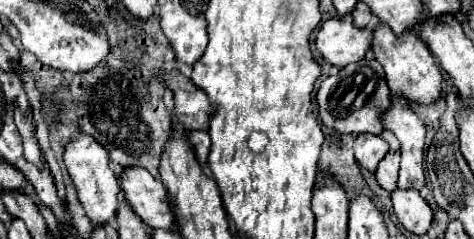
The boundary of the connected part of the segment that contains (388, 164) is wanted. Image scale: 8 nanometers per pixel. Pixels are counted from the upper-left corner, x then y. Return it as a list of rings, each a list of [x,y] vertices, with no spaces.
[[[384,129],[380,133],[380,137],[384,141],[388,141],[390,145],[390,151],[386,153],[386,157],[378,163],[378,169],[376,169],[376,181],[382,189],[386,191],[392,191],[396,189],[396,181],[398,181],[398,165],[400,165],[400,145],[398,145],[398,139],[388,131]]]

